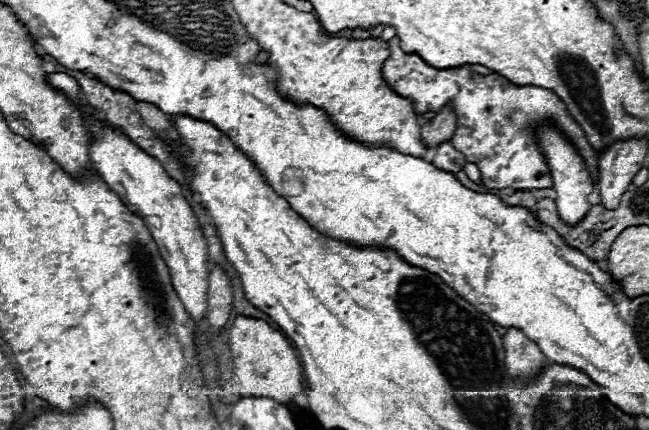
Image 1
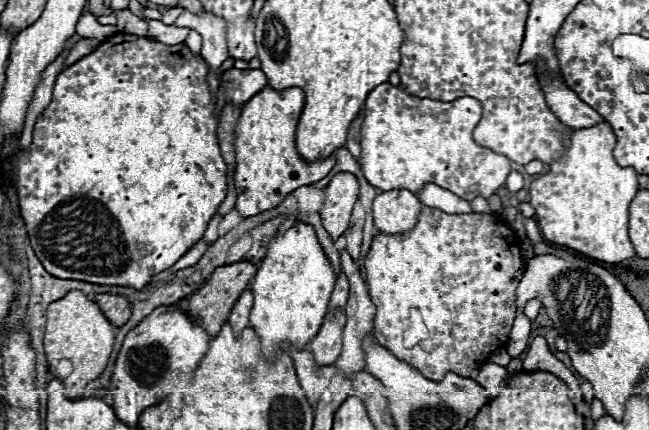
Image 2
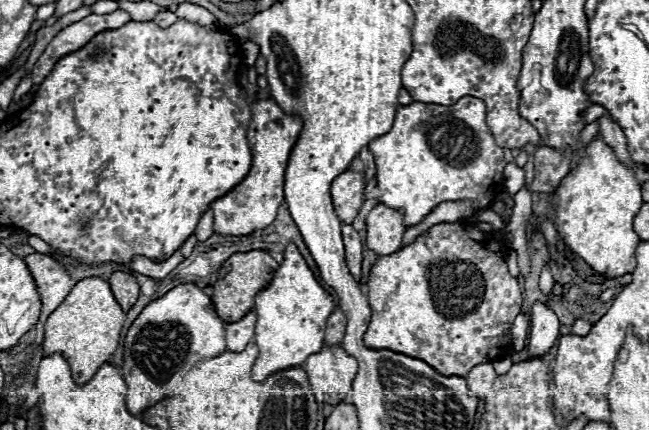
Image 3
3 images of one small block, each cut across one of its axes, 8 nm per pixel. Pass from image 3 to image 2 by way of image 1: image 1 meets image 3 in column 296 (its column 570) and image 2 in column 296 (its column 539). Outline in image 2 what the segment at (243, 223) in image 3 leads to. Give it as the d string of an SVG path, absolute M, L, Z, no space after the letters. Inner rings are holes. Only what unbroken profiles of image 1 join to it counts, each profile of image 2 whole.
M266 86L254 94L240 112L236 124L236 174L234 184L238 192L236 210L246 216L278 206L290 192L300 186L310 186L328 176L336 164L336 154L324 160L308 162L296 150L296 124L304 108L304 92L300 88L286 88L282 92Z

